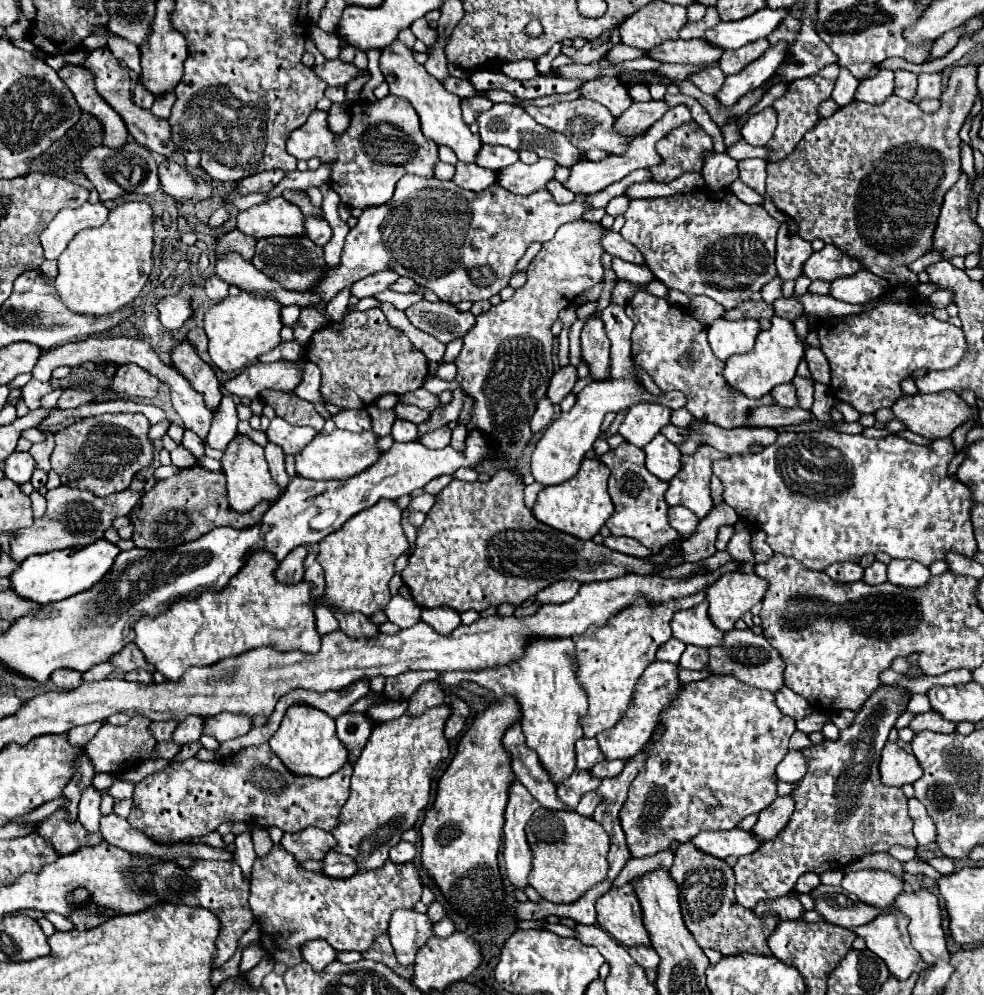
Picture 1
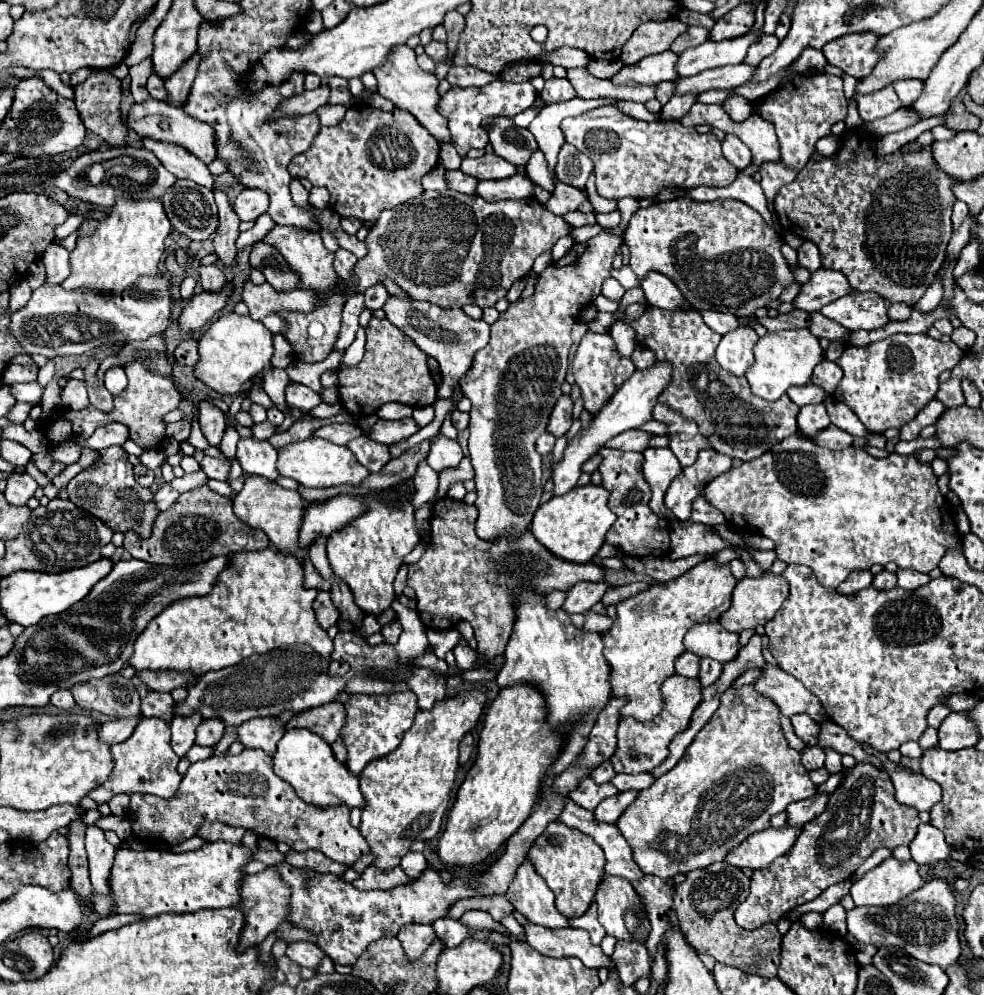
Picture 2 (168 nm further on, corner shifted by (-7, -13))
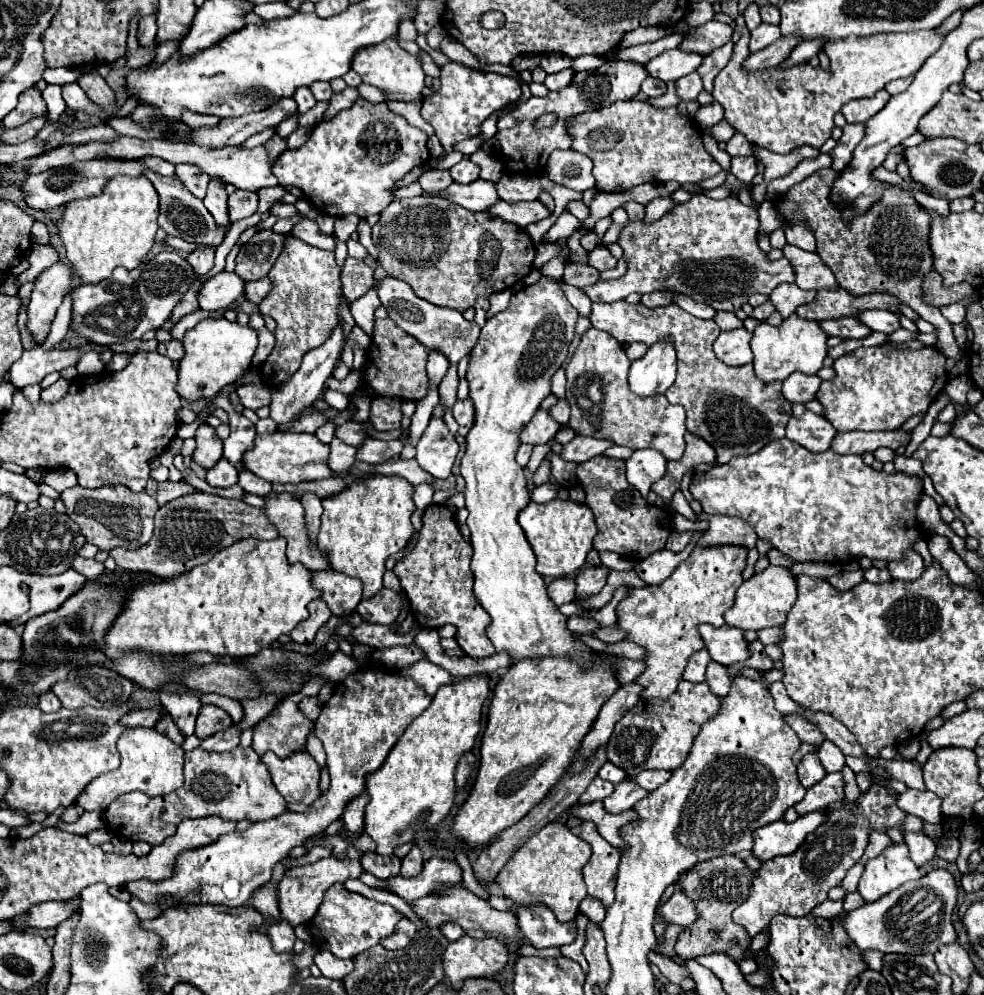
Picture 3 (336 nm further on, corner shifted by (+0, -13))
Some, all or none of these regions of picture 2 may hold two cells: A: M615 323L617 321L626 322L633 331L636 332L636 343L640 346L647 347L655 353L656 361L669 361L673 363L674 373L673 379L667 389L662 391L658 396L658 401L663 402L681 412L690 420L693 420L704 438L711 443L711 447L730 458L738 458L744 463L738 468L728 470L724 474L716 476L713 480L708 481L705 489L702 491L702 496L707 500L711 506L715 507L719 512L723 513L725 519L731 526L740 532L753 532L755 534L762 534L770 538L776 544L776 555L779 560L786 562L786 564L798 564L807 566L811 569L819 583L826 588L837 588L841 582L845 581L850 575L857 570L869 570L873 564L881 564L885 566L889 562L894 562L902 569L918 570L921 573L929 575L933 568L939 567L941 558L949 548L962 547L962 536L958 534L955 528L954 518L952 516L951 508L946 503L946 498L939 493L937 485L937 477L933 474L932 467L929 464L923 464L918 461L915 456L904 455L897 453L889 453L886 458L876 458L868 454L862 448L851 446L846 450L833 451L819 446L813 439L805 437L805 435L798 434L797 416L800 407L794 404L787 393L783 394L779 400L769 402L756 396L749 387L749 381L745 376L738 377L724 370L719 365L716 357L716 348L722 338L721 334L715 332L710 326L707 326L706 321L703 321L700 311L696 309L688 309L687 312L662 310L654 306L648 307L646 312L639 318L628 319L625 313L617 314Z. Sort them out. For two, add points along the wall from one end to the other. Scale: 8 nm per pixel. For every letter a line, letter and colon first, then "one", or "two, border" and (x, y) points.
A: two, border (796, 432), (788, 434), (778, 442), (775, 442), (761, 455), (757, 455), (744, 463)

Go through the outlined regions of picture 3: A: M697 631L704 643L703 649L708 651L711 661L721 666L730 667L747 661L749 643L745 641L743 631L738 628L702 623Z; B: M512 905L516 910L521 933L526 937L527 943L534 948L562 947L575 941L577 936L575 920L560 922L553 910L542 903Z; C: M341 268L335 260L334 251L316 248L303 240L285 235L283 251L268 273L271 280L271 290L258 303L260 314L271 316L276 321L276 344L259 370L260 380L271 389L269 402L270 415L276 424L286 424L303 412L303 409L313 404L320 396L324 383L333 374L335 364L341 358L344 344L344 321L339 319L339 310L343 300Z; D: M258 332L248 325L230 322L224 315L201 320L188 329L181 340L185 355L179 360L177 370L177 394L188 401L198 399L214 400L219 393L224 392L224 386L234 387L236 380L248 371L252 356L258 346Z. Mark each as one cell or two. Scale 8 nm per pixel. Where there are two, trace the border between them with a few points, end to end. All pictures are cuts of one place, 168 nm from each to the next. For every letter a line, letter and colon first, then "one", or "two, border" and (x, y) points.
A: one
B: one
C: two, border (340, 320), (320, 345), (310, 349), (303, 356), (294, 373), (285, 381), (270, 388)
D: one

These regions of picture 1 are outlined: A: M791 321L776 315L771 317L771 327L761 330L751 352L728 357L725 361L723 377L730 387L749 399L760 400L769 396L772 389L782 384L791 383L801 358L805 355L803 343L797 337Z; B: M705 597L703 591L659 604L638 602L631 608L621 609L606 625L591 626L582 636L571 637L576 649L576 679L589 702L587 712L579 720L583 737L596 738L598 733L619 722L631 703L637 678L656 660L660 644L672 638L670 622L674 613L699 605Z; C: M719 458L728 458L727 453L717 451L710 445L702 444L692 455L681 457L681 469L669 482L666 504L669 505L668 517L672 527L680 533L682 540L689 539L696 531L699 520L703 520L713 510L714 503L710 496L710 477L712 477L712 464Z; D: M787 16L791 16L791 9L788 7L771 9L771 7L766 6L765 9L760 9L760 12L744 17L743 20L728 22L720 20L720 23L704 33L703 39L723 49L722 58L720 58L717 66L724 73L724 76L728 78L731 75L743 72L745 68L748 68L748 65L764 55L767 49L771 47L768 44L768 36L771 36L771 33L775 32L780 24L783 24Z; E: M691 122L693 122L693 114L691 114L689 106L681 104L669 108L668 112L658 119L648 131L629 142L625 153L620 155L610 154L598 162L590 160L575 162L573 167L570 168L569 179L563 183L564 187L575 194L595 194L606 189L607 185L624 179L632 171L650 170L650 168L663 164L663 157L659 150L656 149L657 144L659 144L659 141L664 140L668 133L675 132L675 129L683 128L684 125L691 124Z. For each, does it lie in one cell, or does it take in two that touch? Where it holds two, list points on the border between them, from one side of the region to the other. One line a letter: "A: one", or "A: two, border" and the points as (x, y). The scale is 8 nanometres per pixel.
A: one
B: one
C: two, border (669, 506), (684, 506), (698, 520)
D: two, border (766, 38), (754, 40), (738, 48), (723, 50)
E: one

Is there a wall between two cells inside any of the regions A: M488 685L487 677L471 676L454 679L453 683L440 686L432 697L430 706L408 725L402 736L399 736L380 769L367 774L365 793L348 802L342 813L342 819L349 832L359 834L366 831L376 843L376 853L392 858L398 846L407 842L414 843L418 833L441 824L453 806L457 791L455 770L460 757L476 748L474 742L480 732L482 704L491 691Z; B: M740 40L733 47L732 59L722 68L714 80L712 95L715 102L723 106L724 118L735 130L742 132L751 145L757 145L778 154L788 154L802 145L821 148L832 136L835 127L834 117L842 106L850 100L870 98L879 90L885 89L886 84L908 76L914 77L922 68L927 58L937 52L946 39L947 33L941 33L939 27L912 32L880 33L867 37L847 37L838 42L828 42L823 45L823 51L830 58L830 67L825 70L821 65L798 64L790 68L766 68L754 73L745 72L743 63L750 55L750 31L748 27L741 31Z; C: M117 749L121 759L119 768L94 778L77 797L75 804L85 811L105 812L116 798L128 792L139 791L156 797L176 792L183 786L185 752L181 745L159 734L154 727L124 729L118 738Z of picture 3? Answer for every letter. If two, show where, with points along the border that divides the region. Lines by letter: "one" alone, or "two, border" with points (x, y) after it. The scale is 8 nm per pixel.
A: two, border (365, 793), (368, 795), (368, 800), (364, 807), (364, 830)
B: one
C: one

